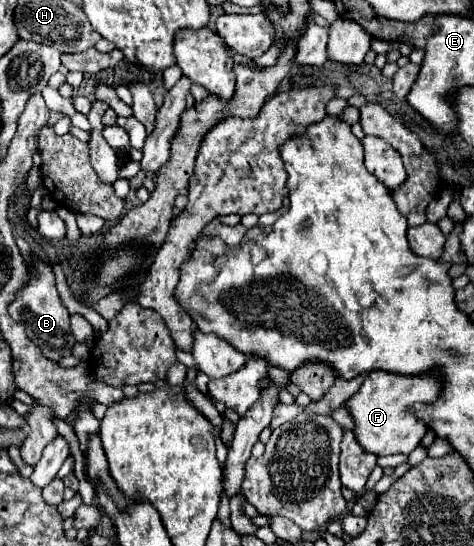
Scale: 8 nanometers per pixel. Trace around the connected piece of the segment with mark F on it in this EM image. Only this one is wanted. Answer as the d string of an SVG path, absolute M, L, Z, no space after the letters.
M430 369L418 375L400 375L390 371L372 371L362 383L360 391L346 401L346 409L356 421L356 439L358 443L376 455L394 455L394 453L412 453L422 437L426 435L426 425L414 415L412 407L416 403L434 403L442 395L442 375L440 371Z

